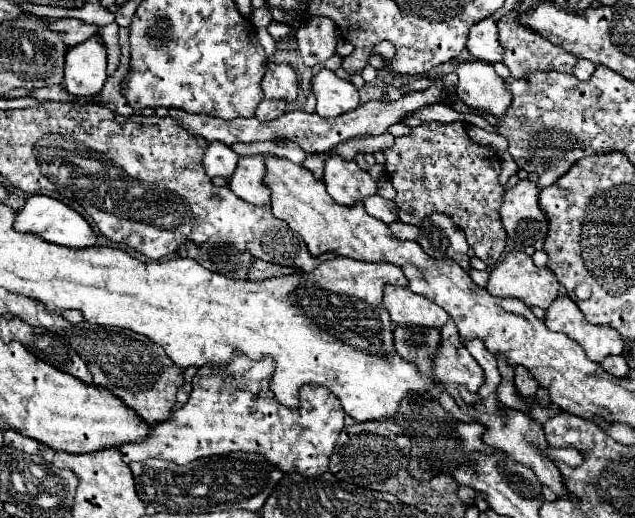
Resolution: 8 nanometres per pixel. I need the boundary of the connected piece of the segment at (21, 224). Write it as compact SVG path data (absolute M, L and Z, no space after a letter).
M36 194L30 196L24 204L24 208L18 212L16 218L16 230L24 230L24 232L34 232L40 234L44 240L48 242L56 242L62 246L72 246L72 248L80 248L80 246L94 246L96 244L96 234L90 228L90 224L86 222L86 218L82 214L78 214L74 208L66 206L64 202L44 196L44 194Z

